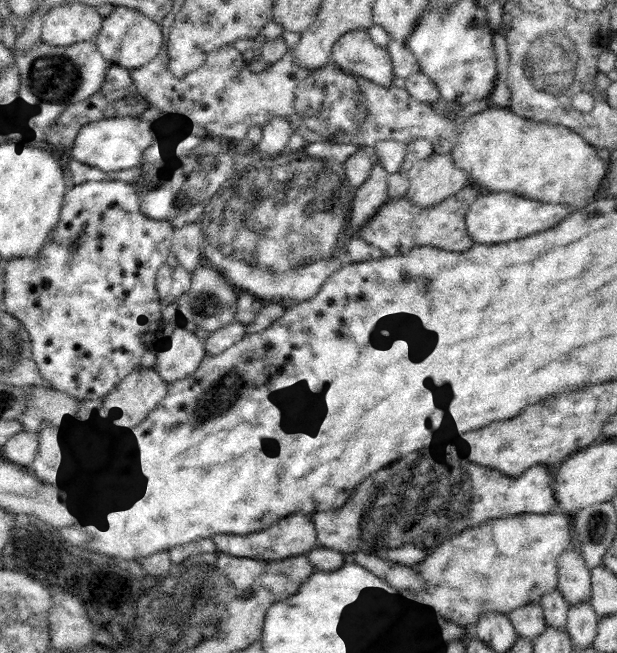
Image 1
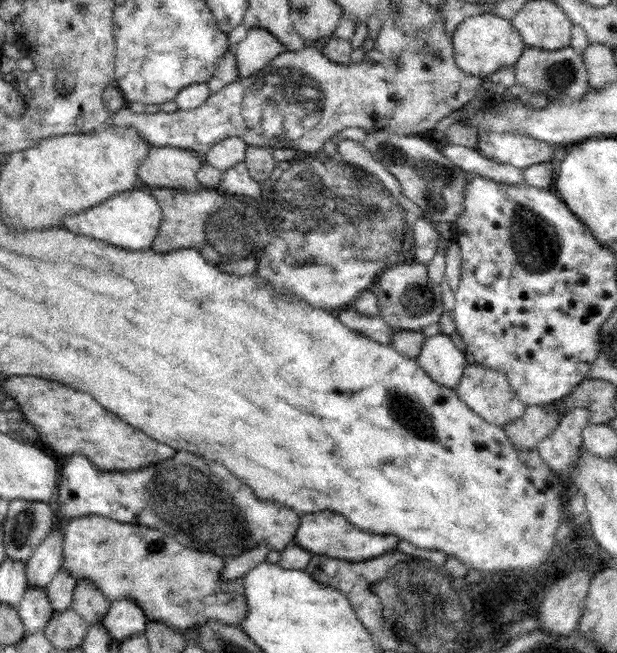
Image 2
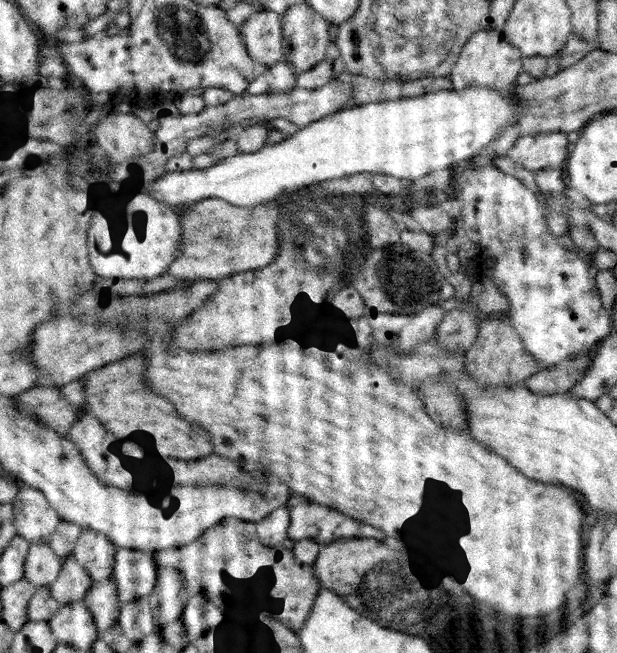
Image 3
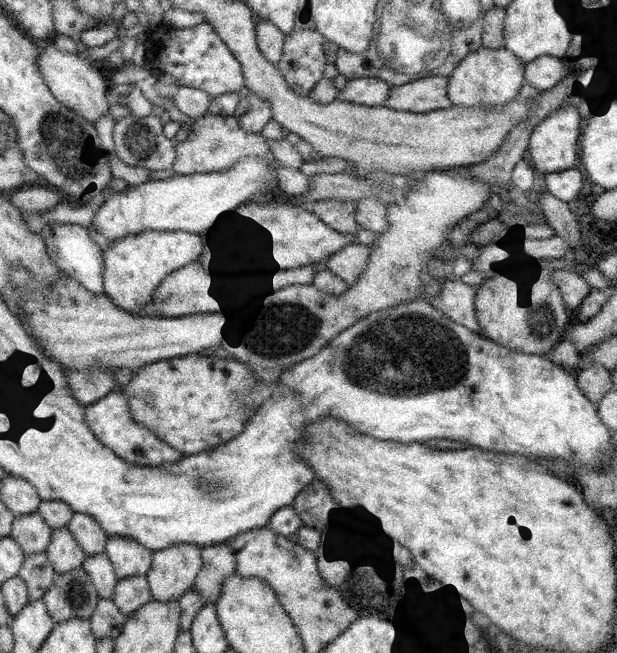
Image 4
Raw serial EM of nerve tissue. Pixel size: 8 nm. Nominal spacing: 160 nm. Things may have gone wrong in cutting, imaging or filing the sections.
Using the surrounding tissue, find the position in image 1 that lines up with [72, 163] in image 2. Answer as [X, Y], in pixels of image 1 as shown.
[544, 163]

